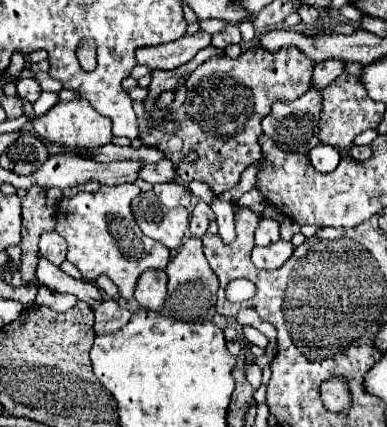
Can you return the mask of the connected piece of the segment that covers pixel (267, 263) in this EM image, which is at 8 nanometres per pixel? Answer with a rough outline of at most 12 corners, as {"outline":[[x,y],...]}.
{"outline":[[281,241],[255,247],[251,259],[259,269],[279,269],[293,245]]}

